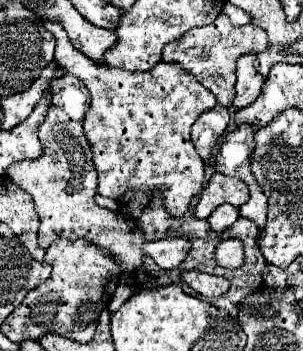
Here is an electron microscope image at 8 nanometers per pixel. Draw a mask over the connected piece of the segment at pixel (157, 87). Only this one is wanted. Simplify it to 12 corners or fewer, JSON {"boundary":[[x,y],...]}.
{"boundary":[[56,20],[56,62],[92,94],[98,194],[202,190],[190,140],[216,98],[176,64],[94,64]]}

